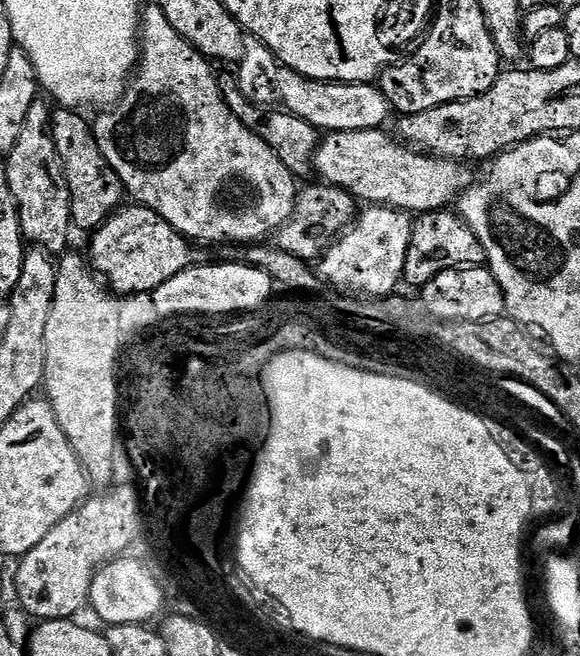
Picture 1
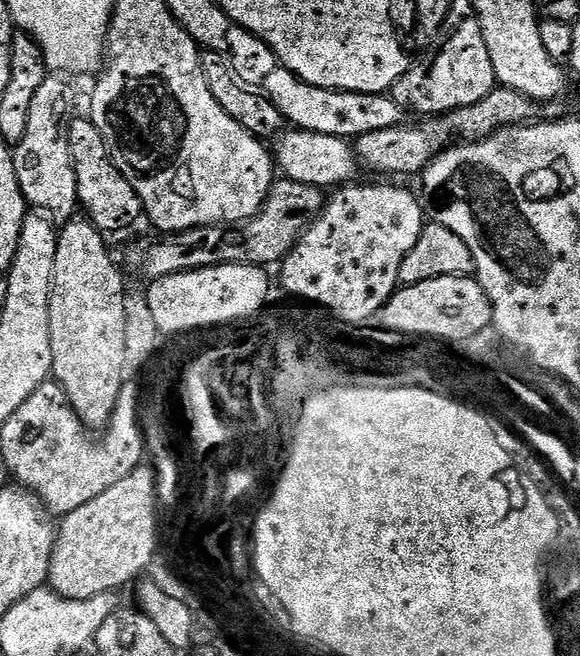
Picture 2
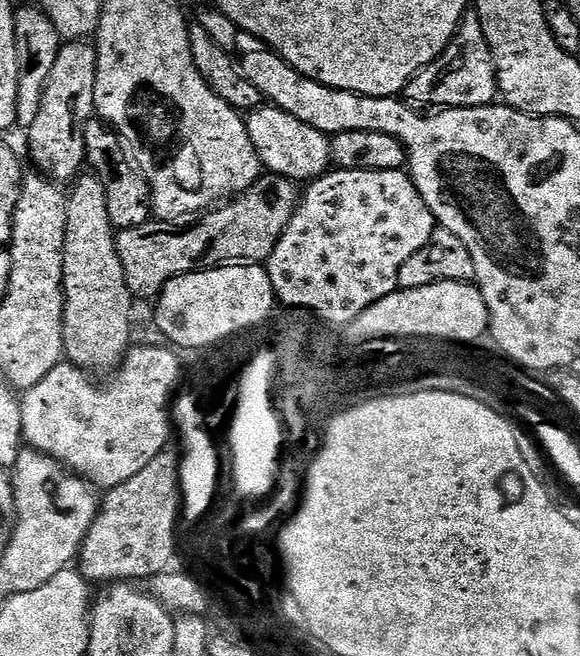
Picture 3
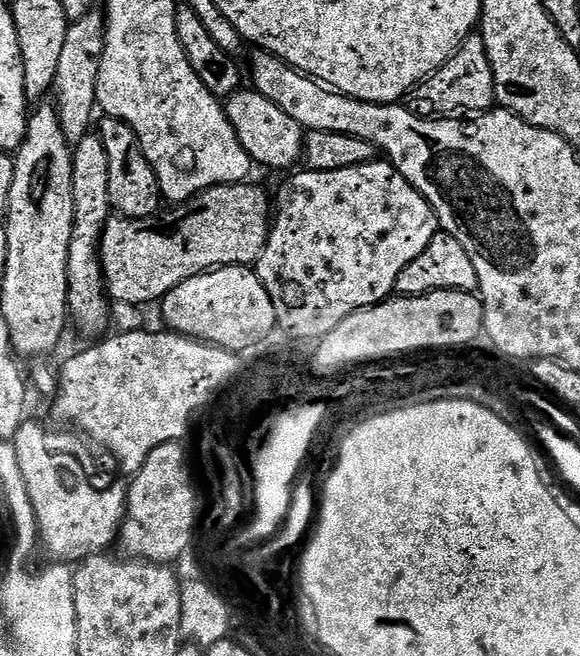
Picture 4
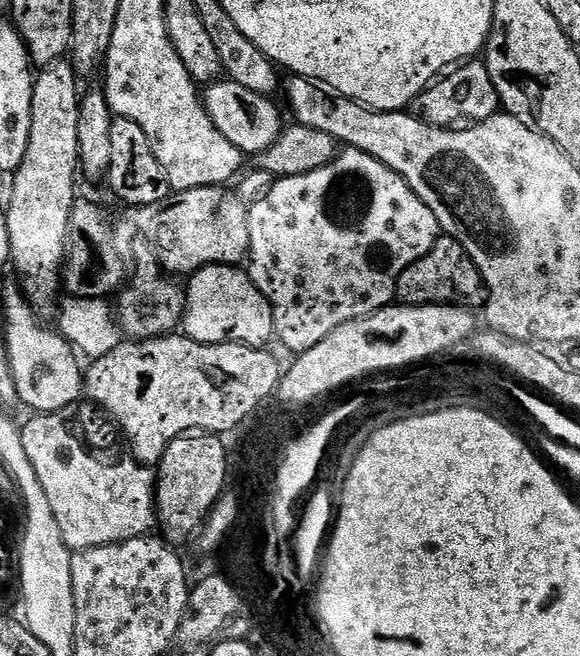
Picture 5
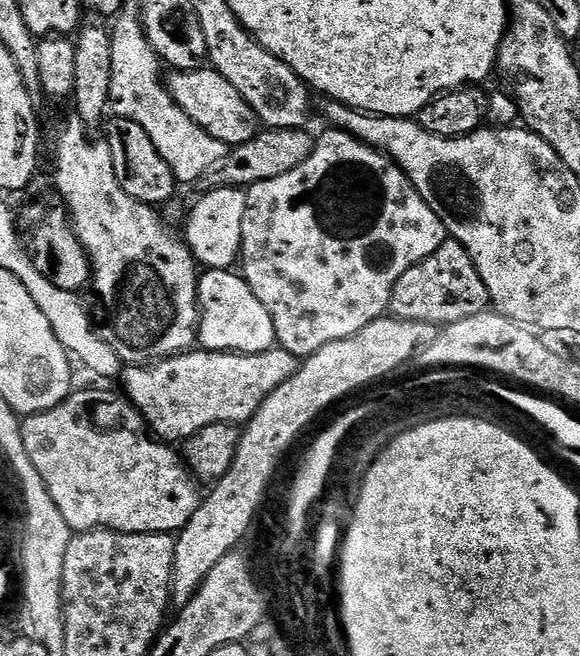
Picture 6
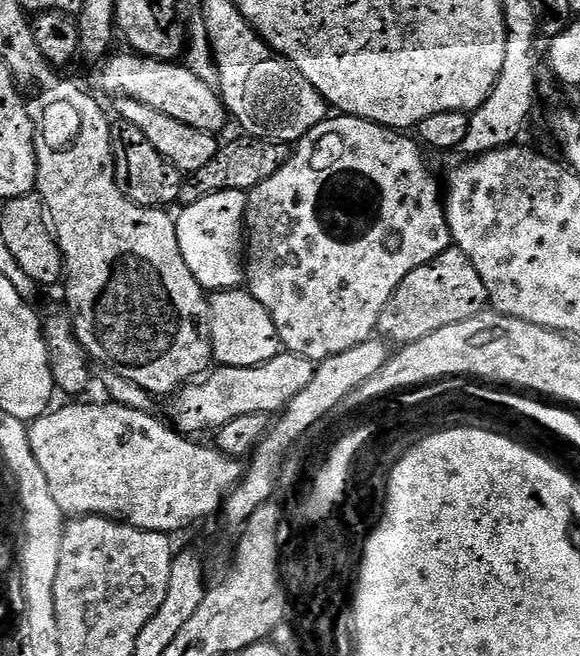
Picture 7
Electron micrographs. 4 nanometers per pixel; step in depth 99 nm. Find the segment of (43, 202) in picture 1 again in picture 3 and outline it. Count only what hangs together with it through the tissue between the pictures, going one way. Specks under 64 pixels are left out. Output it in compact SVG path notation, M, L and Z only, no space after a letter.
M84 38L61 43L54 70L50 70L50 78L46 78L46 90L42 94L38 118L34 118L34 126L26 129L28 152L33 162L40 167L37 169L50 180L71 182L81 175L85 167L86 142L83 131L96 111L95 81L95 43Z

